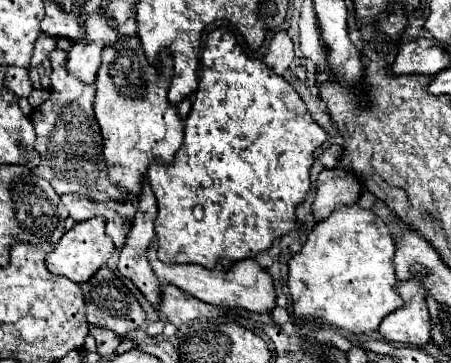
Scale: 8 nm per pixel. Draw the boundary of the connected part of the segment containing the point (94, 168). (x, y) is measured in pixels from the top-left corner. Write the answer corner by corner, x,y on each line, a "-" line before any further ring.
51,50
51,94
33,110
31,122
37,132
35,148
41,156
41,166
35,170
37,176
45,178
57,194
81,192
81,194
107,194
111,200
121,200
121,188
115,188
107,176
107,164
101,156
101,132
93,116
95,86
81,84
75,76
69,76
65,68
65,50

